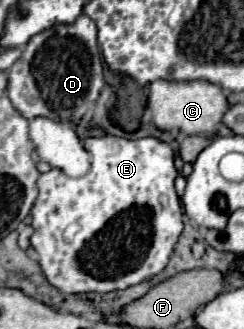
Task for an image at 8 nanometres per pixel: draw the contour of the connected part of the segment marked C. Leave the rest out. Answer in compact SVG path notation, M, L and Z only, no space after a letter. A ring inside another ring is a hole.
M156 80L148 84L148 108L152 112L152 122L158 130L164 132L184 132L188 136L208 136L216 130L216 126L222 122L224 112L228 110L226 96L220 86L194 80L194 82L168 82L168 80Z

